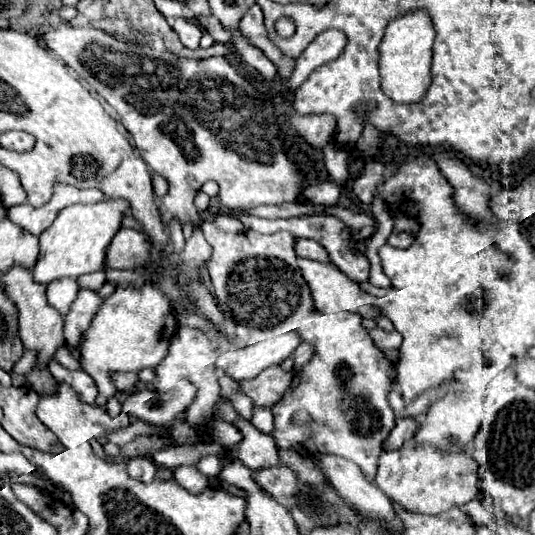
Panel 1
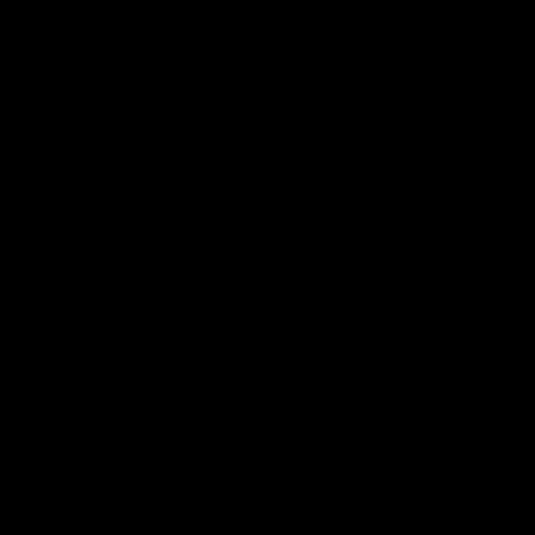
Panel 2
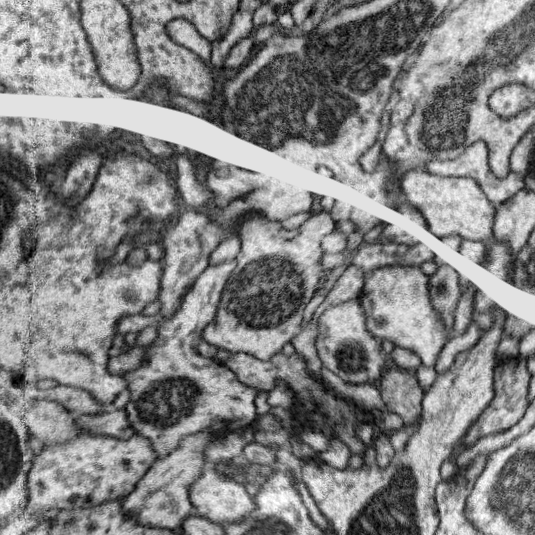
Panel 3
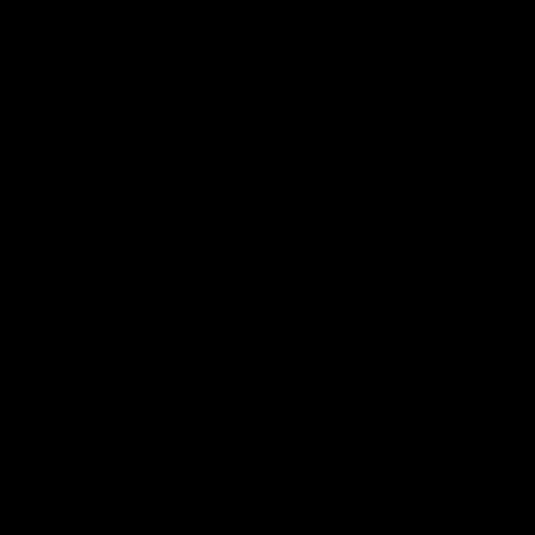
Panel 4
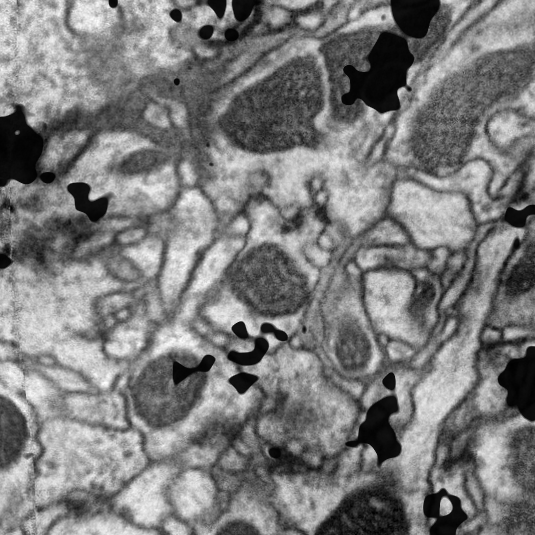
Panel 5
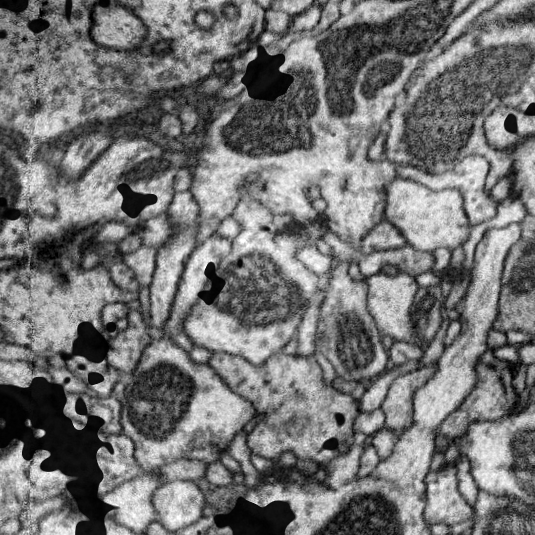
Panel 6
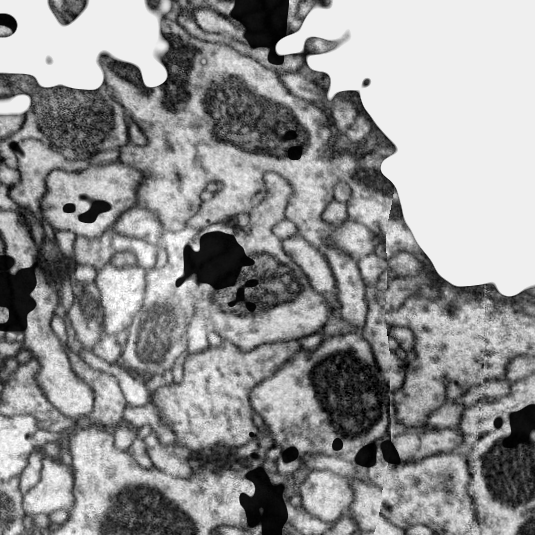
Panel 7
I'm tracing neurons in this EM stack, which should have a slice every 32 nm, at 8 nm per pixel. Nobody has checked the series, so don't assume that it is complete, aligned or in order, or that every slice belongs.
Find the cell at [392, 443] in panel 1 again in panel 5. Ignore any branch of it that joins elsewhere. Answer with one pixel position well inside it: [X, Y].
[86, 407]

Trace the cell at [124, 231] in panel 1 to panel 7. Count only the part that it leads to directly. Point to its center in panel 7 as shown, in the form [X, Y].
[137, 222]

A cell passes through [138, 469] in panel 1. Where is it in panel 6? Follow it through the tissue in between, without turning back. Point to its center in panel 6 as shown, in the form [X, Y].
[369, 460]

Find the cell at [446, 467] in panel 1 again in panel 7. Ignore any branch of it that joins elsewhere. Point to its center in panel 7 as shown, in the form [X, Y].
[432, 493]

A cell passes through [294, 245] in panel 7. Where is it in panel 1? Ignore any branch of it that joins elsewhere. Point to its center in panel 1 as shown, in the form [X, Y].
[341, 399]

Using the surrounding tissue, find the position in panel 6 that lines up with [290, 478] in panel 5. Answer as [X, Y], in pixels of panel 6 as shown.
[284, 487]

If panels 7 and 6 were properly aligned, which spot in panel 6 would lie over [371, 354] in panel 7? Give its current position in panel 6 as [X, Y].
[141, 361]

